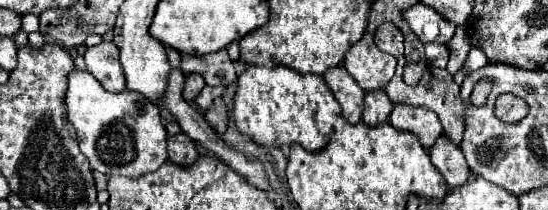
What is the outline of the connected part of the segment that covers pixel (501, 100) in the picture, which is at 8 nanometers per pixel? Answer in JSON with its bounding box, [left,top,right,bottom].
[495,93,529,123]

